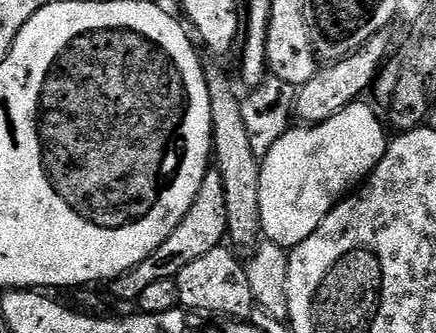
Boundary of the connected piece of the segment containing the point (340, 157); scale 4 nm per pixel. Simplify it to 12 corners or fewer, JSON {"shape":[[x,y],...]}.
{"shape":[[364,103],[289,128],[260,163],[260,228],[302,244],[390,134]]}

